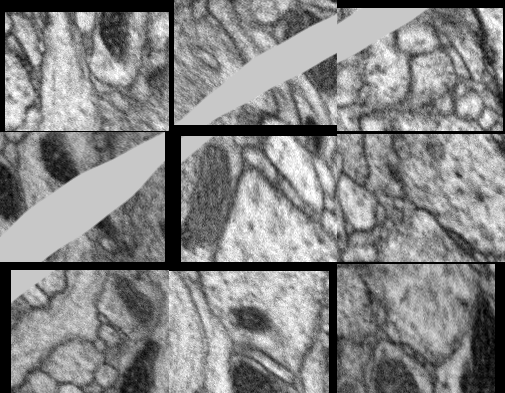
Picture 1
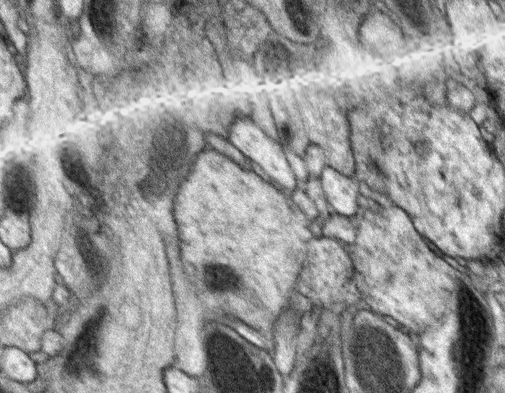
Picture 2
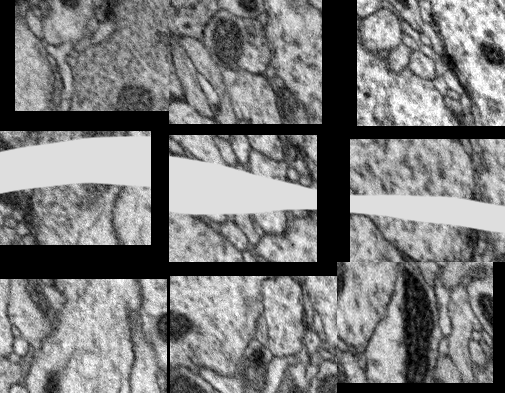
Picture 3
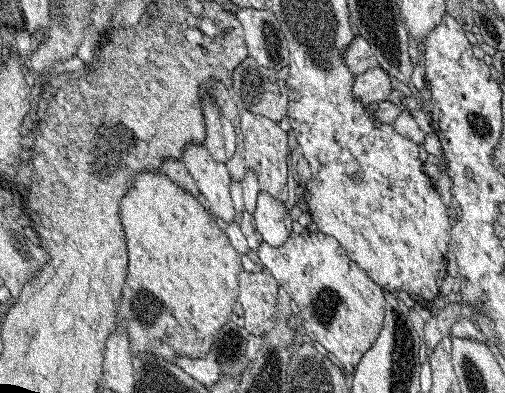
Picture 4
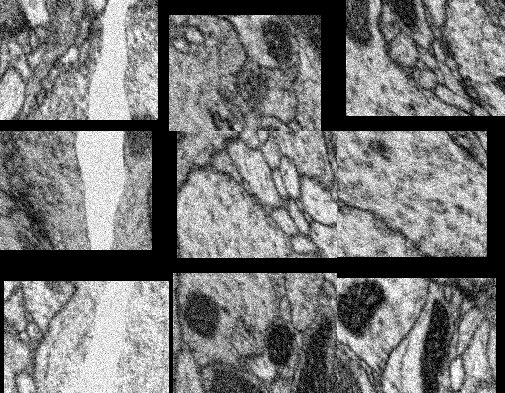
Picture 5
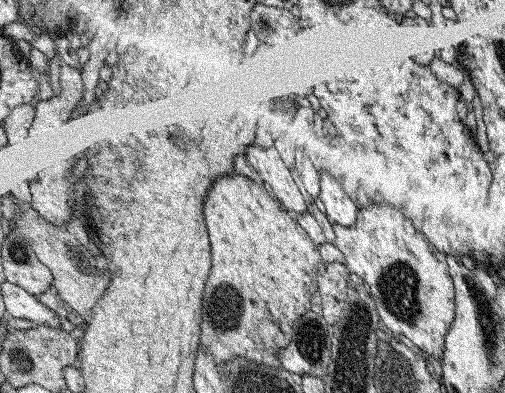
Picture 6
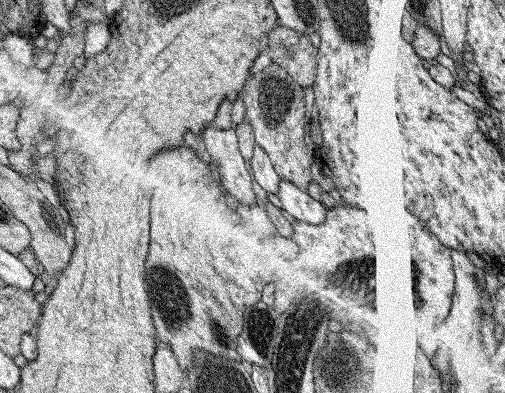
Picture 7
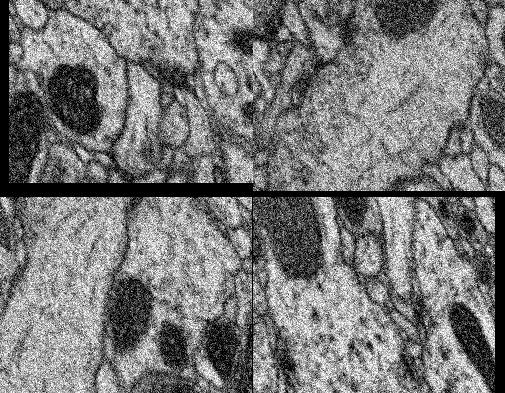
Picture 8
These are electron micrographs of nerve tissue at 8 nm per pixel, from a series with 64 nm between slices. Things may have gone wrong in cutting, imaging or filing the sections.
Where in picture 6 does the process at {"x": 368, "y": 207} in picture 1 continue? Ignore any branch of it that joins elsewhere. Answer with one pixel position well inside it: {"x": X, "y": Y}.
{"x": 339, "y": 209}

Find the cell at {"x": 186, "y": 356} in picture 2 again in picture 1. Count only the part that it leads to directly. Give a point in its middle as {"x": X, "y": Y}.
{"x": 221, "y": 384}

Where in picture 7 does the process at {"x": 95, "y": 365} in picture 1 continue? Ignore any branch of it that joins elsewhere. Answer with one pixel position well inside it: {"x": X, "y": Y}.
{"x": 3, "y": 317}

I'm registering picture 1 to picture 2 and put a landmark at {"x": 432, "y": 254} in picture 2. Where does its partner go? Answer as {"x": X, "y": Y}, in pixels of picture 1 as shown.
{"x": 460, "y": 252}

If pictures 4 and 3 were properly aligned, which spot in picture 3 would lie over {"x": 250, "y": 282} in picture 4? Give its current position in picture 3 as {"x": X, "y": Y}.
{"x": 270, "y": 291}

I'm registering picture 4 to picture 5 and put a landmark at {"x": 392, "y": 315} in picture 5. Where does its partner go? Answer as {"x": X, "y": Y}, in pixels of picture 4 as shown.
{"x": 354, "y": 315}

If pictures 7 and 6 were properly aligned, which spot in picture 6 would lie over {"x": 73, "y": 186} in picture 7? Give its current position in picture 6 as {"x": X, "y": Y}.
{"x": 103, "y": 218}

